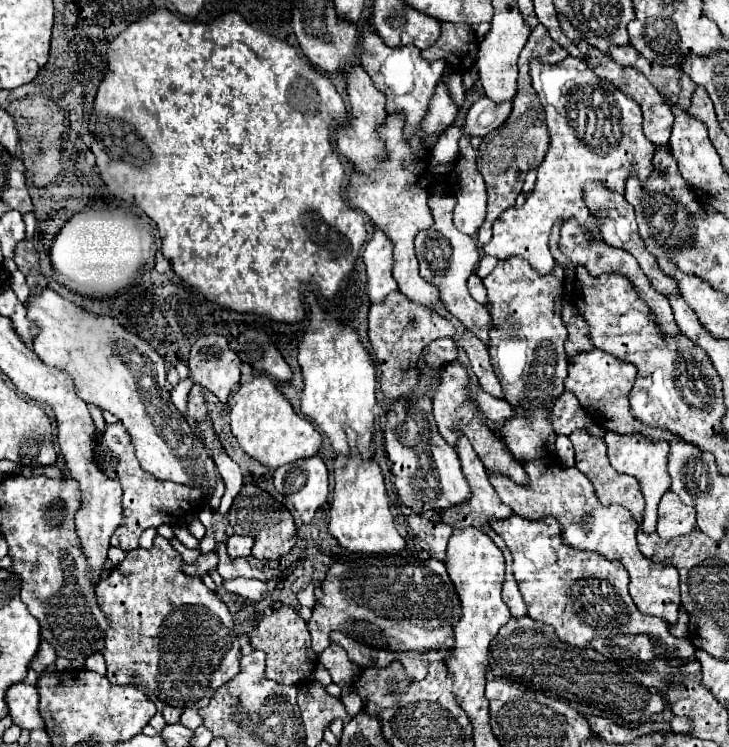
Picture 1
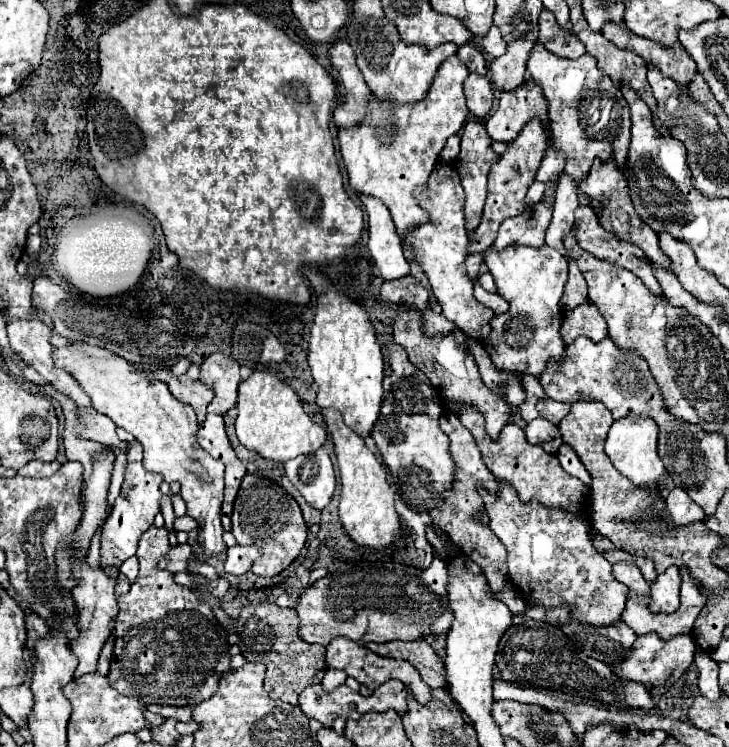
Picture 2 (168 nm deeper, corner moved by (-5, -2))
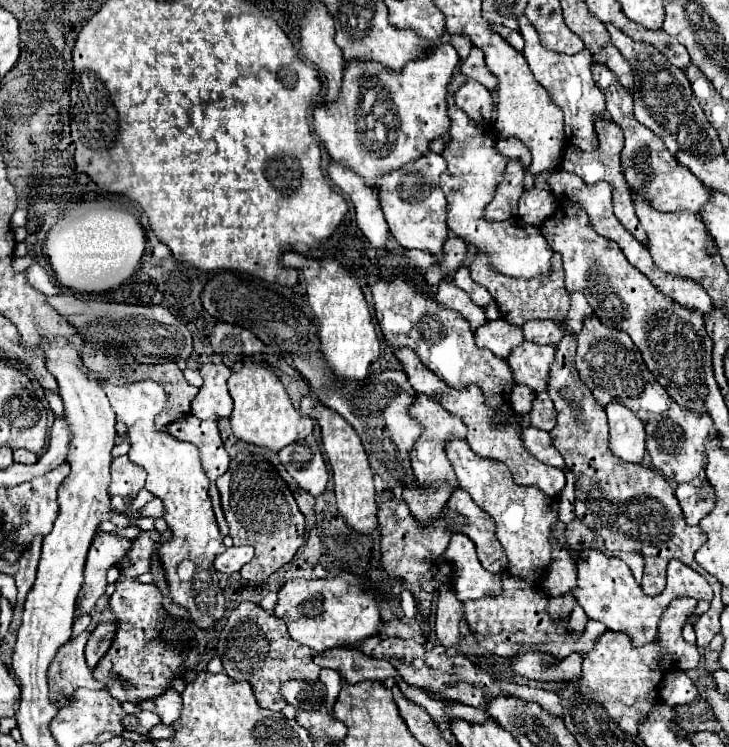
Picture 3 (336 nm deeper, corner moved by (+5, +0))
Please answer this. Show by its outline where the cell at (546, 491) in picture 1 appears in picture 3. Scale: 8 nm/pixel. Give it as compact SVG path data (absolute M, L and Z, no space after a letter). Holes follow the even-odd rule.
M399 349L399 351L395 351L395 357L405 367L409 383L417 393L423 393L423 395L431 397L433 401L443 405L445 411L459 417L467 425L467 429L469 429L467 431L467 443L479 457L495 459L495 461L505 463L517 485L525 485L525 487L533 485L533 487L541 489L545 495L559 495L561 493L561 489L565 487L565 473L557 467L551 467L551 465L545 465L545 463L537 461L525 447L521 447L521 441L519 441L519 429L521 429L519 415L513 413L511 419L509 419L513 423L503 423L501 417L497 413L493 413L493 409L485 409L481 391L477 387L457 391L457 389L445 385L445 381L441 381L435 373L431 373L429 369L425 369L425 365L421 365L421 359L411 349Z

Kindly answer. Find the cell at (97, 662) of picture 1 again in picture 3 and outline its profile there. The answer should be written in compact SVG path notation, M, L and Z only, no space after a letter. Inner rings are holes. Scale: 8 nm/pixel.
M107 621L107 623L99 623L89 641L87 641L87 649L85 649L85 657L87 657L87 665L89 669L93 669L97 665L97 661L107 653L111 641L113 641L113 635L115 635L115 623Z

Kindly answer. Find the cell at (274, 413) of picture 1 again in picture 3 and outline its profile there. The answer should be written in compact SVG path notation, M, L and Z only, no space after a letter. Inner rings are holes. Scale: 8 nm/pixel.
M243 365L229 377L229 393L233 397L233 413L231 413L231 429L233 435L245 443L253 443L257 447L265 447L271 451L281 451L283 447L305 439L313 433L311 419L303 417L295 411L283 383L279 377L261 365Z

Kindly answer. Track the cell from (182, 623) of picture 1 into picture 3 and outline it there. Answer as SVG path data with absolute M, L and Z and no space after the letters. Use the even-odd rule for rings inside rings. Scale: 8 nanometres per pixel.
M121 575L115 583L115 593L109 597L109 611L117 619L117 633L93 675L117 701L139 703L155 699L201 661L201 651L189 643L191 623L183 617L165 615L159 587Z

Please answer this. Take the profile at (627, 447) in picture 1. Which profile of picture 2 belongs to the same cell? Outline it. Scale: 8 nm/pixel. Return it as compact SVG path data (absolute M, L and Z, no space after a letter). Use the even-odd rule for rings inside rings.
M623 417L613 421L607 441L605 453L609 455L611 463L635 485L651 485L661 483L665 467L657 455L657 423L651 417Z

